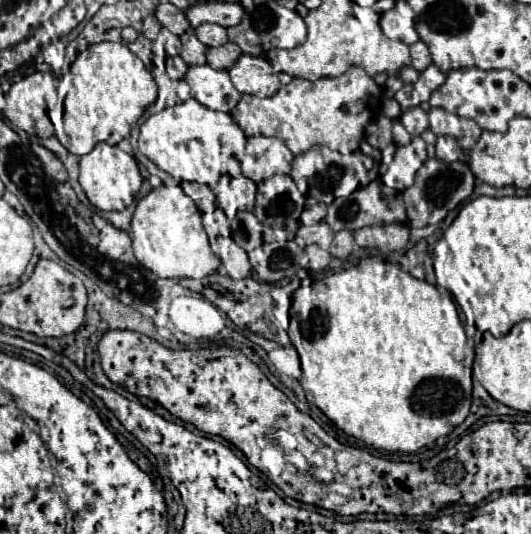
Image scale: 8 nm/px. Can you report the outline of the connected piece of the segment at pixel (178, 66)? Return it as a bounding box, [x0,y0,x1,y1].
[167,56,187,80]

